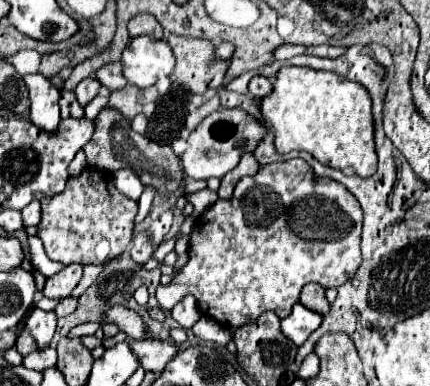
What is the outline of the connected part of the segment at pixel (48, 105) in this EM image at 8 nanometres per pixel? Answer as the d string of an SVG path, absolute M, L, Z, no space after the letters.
M40 73L24 75L24 83L30 93L30 121L42 131L56 131L60 123L58 99L60 91Z

